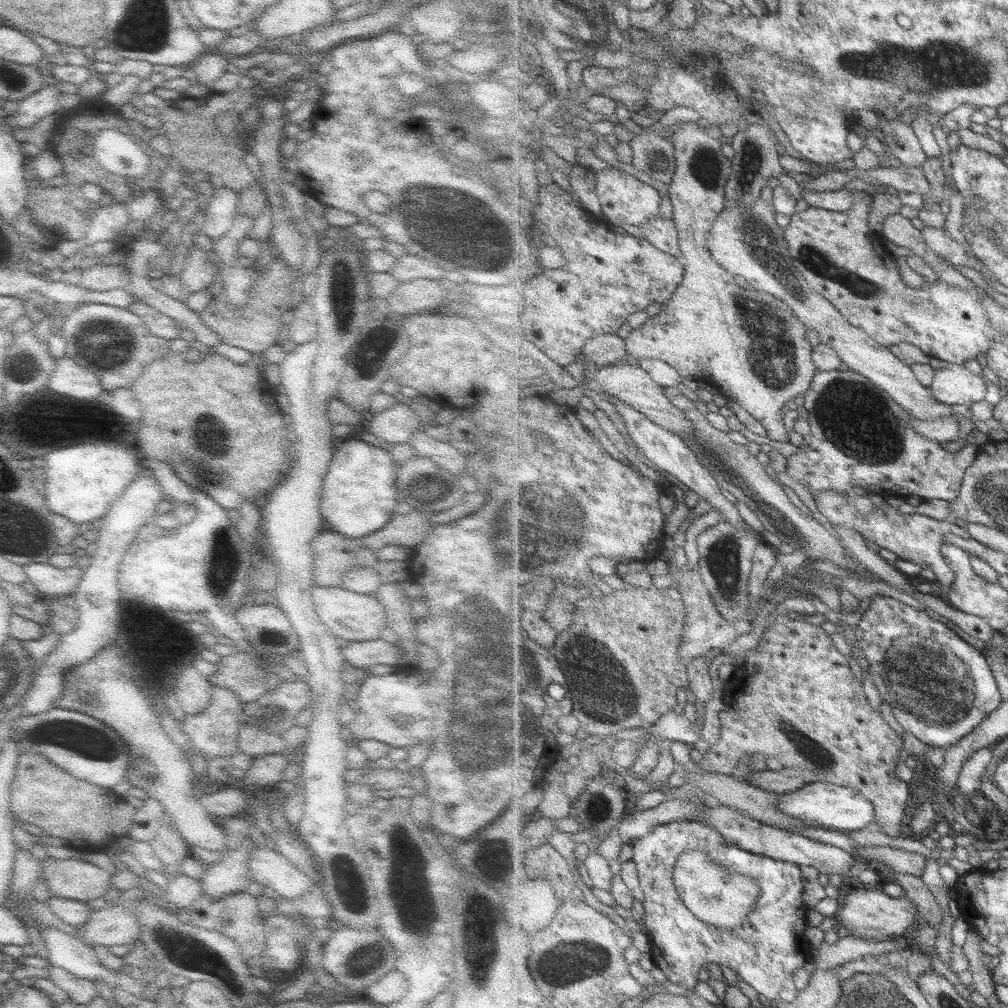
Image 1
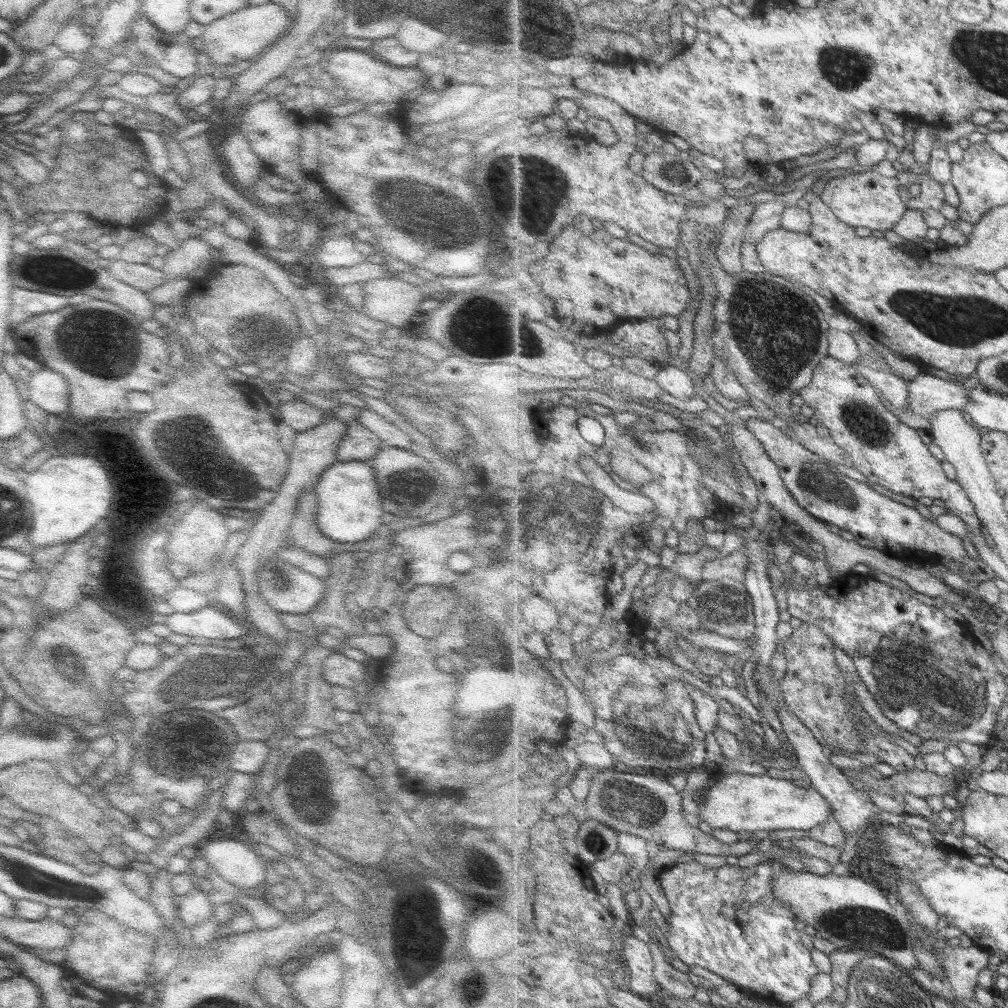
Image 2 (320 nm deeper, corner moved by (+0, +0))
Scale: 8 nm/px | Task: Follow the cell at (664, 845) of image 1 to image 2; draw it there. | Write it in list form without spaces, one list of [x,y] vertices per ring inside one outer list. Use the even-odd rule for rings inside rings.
[[[731,860],[728,864],[717,869],[705,868],[705,866],[699,864],[699,862],[693,861],[686,864],[675,864],[673,865],[673,868],[670,868],[668,871],[659,870],[657,878],[661,882],[663,893],[667,898],[671,910],[671,915],[668,920],[669,922],[667,922],[667,926],[663,932],[665,932],[667,938],[669,938],[667,944],[673,954],[685,964],[706,968],[730,983],[737,985],[749,995],[756,995],[756,997],[762,999],[768,1004],[775,1006],[789,1006],[792,1002],[797,1002],[797,1000],[803,1000],[803,998],[808,999],[808,995],[812,989],[813,979],[820,973],[820,967],[811,960],[811,950],[805,948],[805,944],[803,944],[801,938],[799,938],[799,932],[795,930],[795,928],[797,928],[797,916],[793,915],[793,911],[791,911],[785,903],[781,903],[781,900],[777,899],[776,886],[774,886],[774,883],[776,882],[776,878],[780,877],[783,872],[791,872],[791,870],[782,866],[781,863],[762,862],[752,868],[751,866],[750,868],[740,868],[740,866]]]

